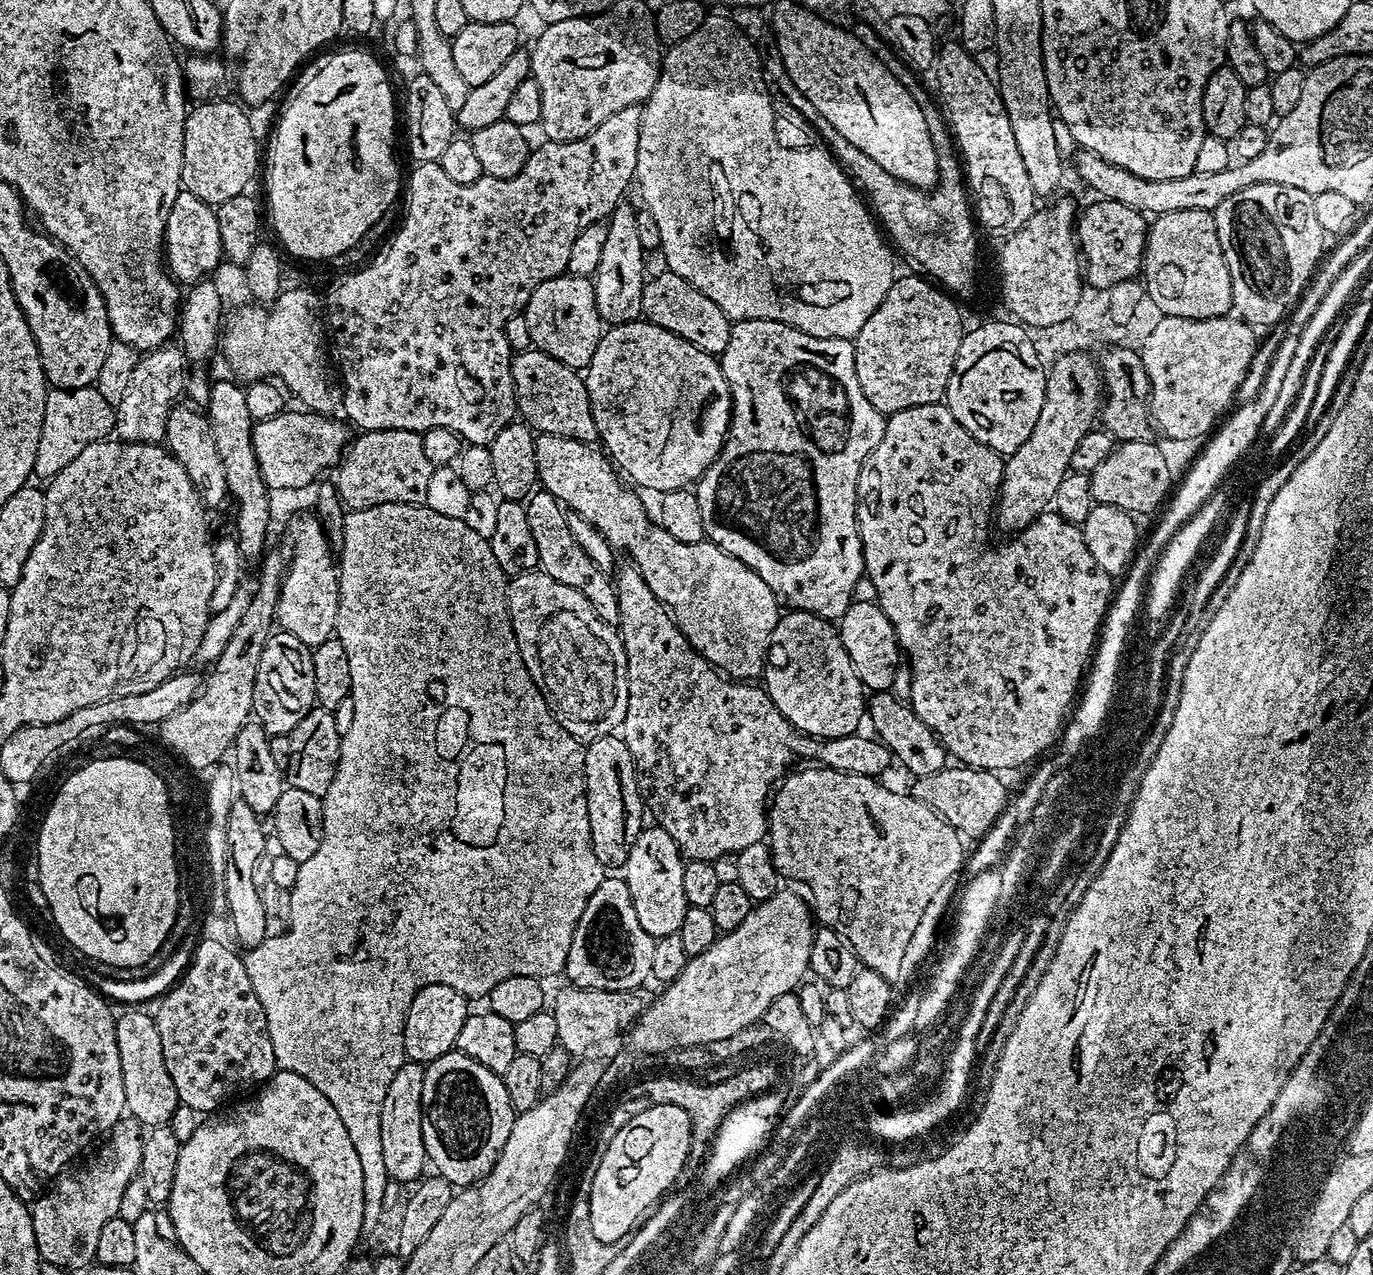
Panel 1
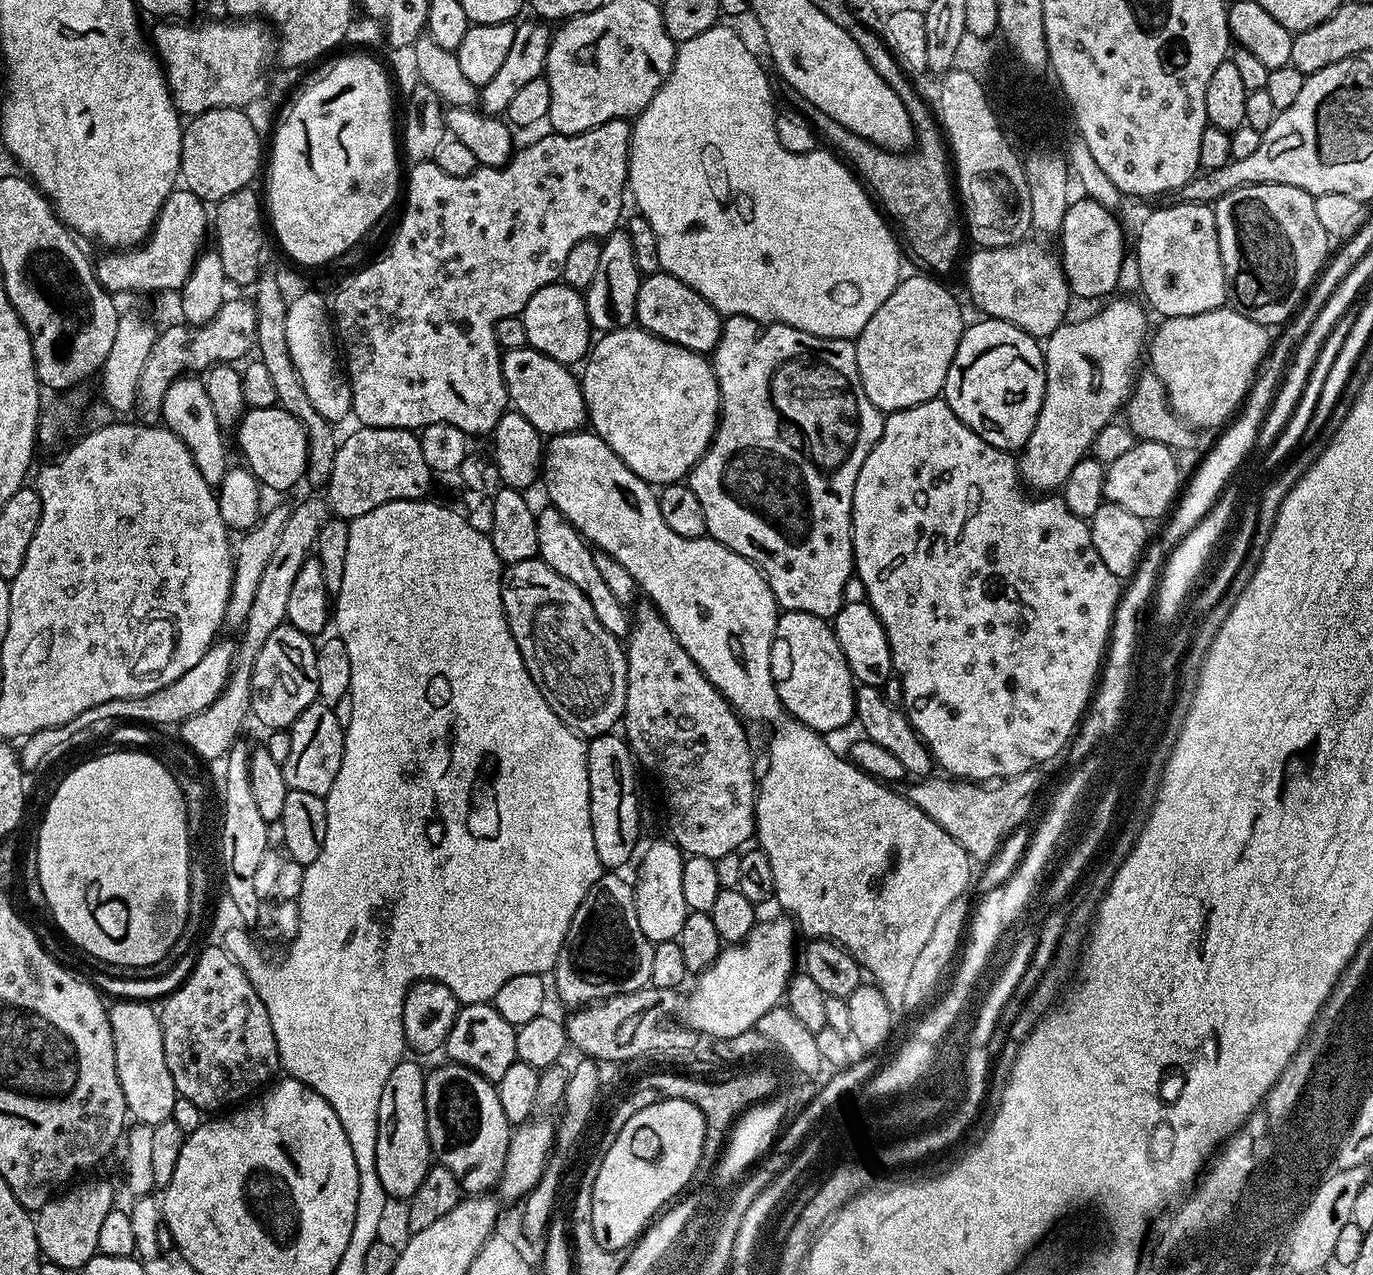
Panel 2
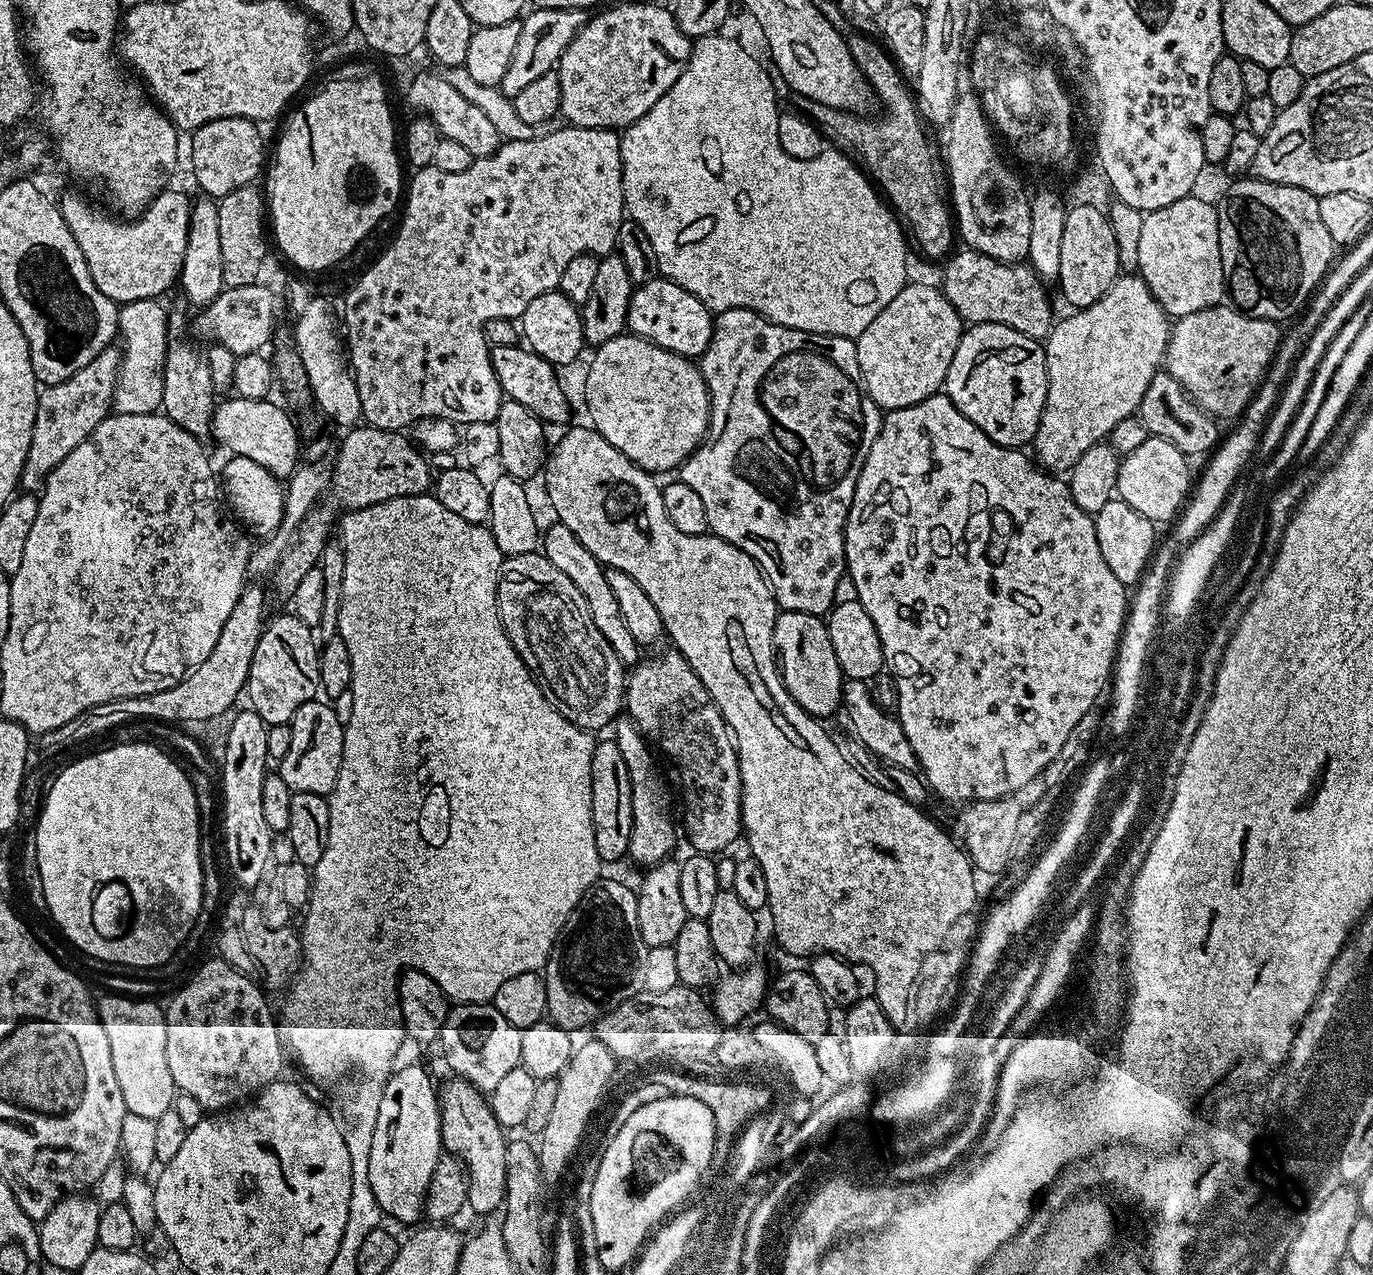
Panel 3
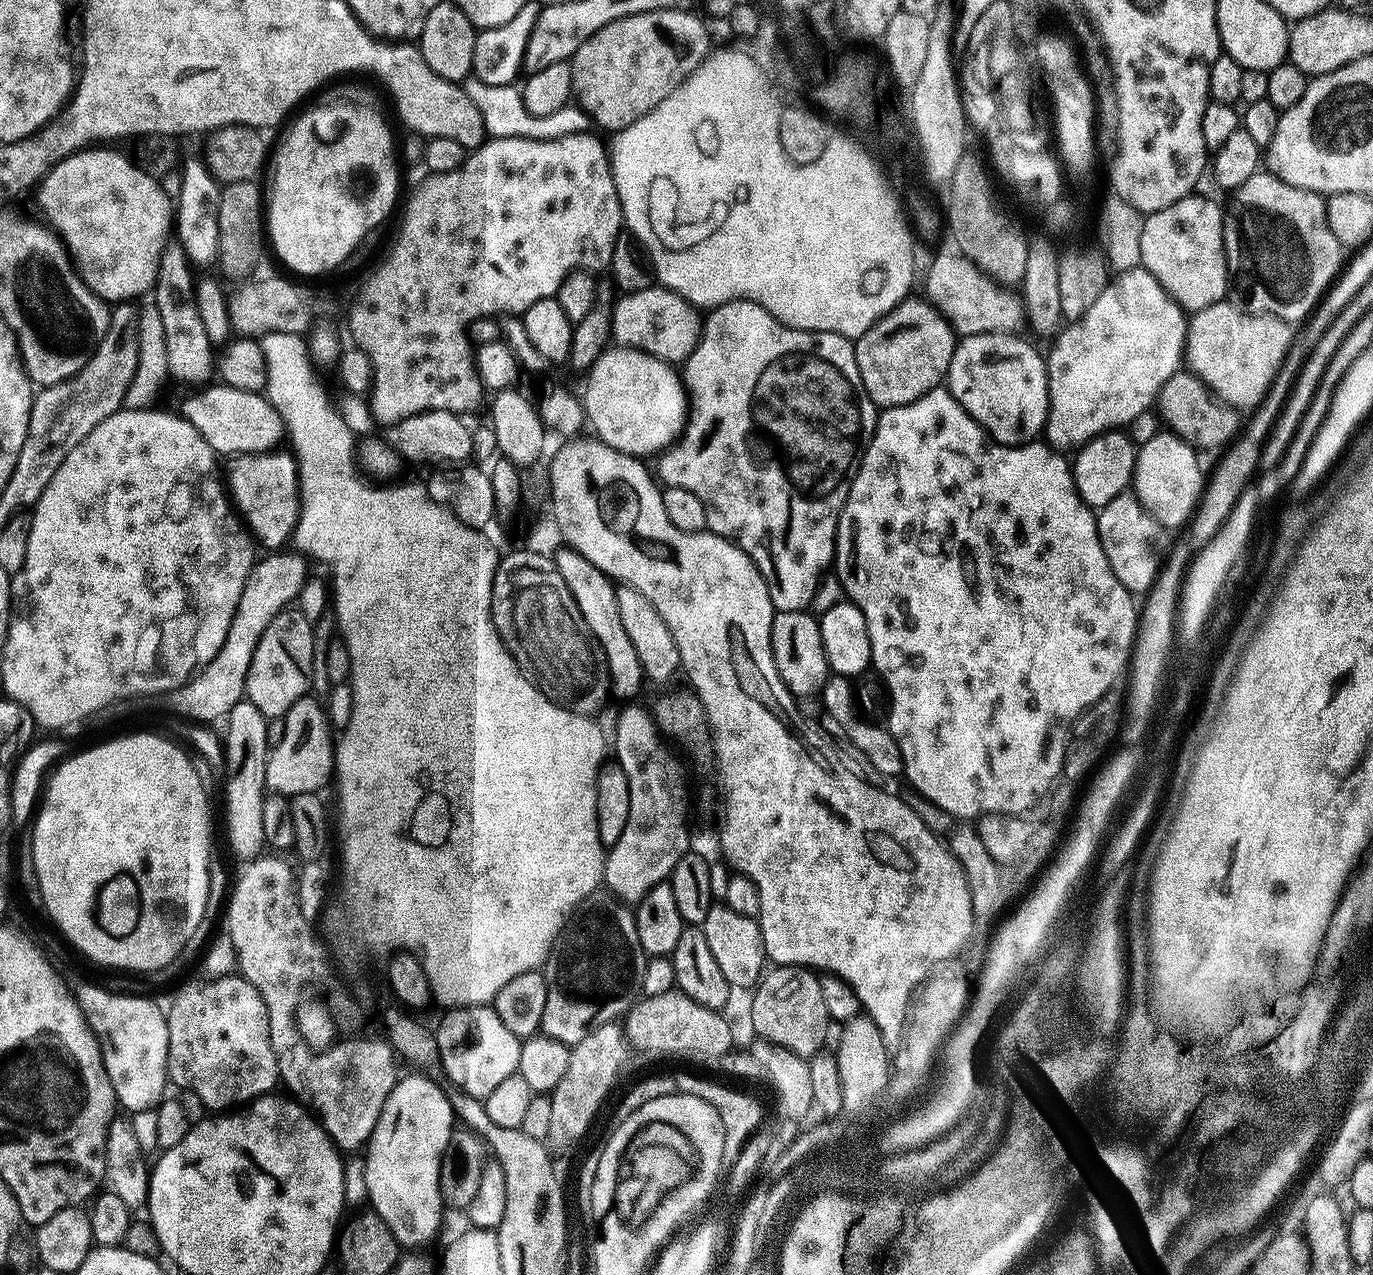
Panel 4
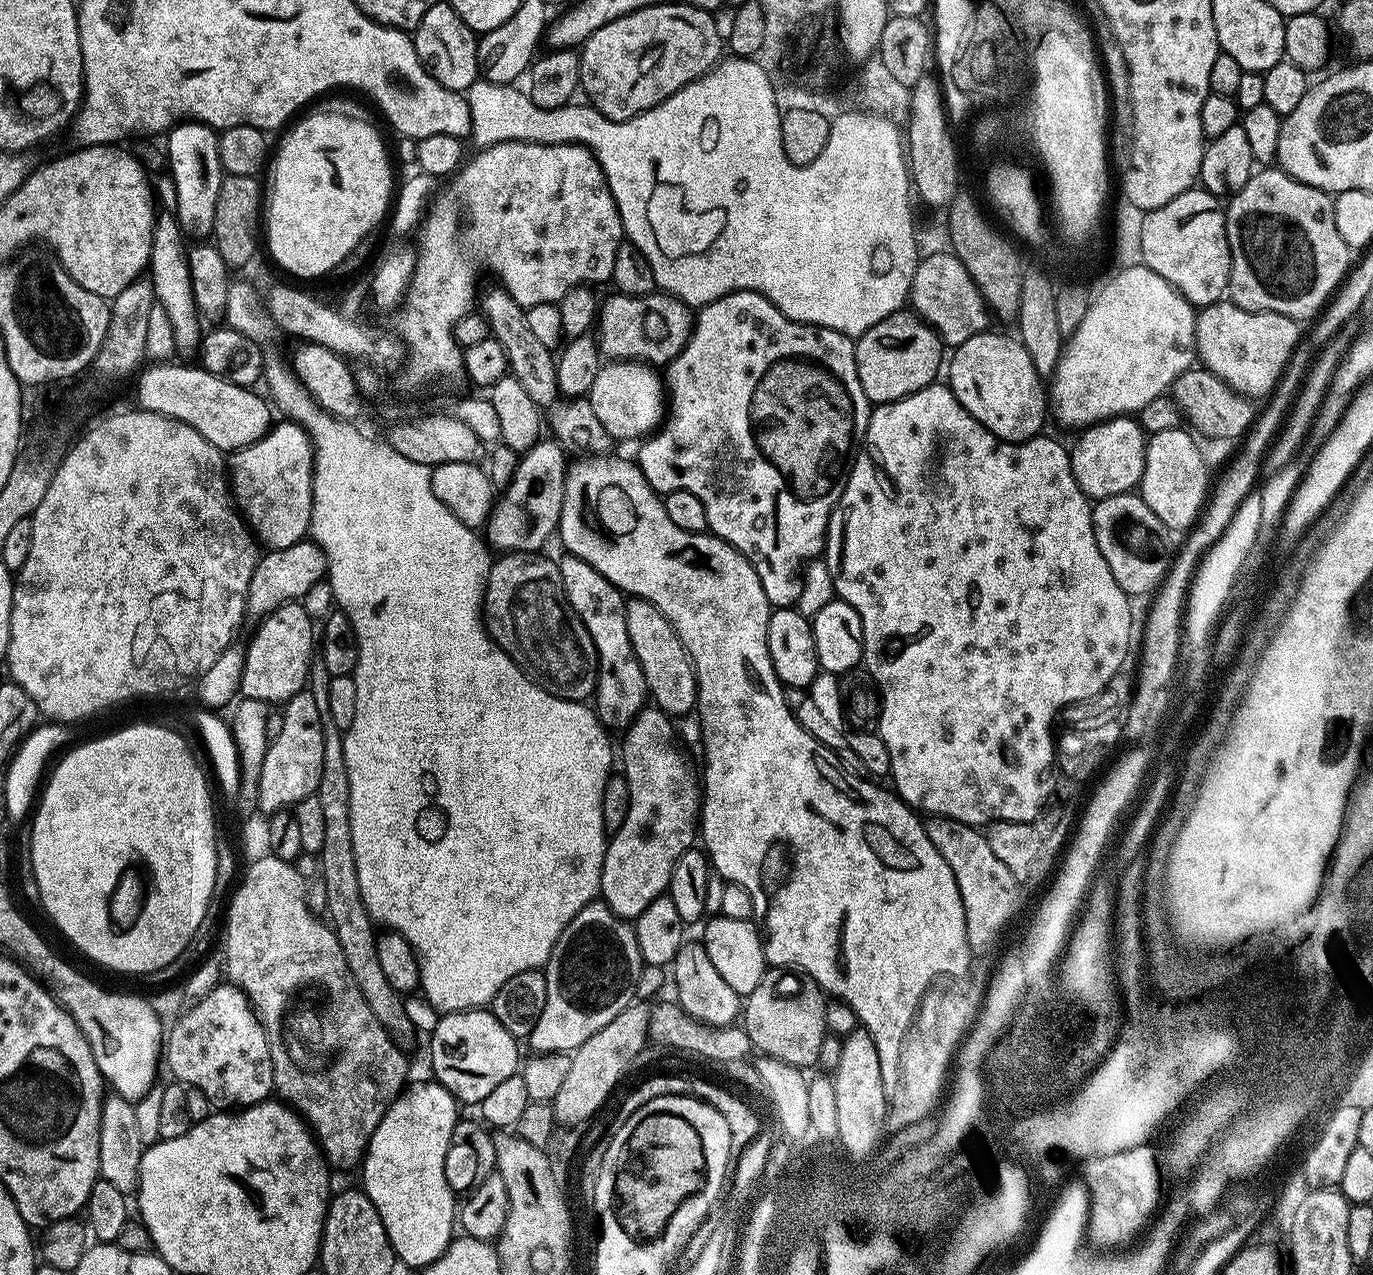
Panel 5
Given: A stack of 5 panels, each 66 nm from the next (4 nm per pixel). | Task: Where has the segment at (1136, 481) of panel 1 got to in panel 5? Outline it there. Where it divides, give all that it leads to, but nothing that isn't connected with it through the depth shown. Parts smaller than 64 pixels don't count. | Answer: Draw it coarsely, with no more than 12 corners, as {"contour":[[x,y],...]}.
{"contour":[[1183,427],[1151,433],[1138,485],[1170,530],[1191,529],[1210,492]]}

